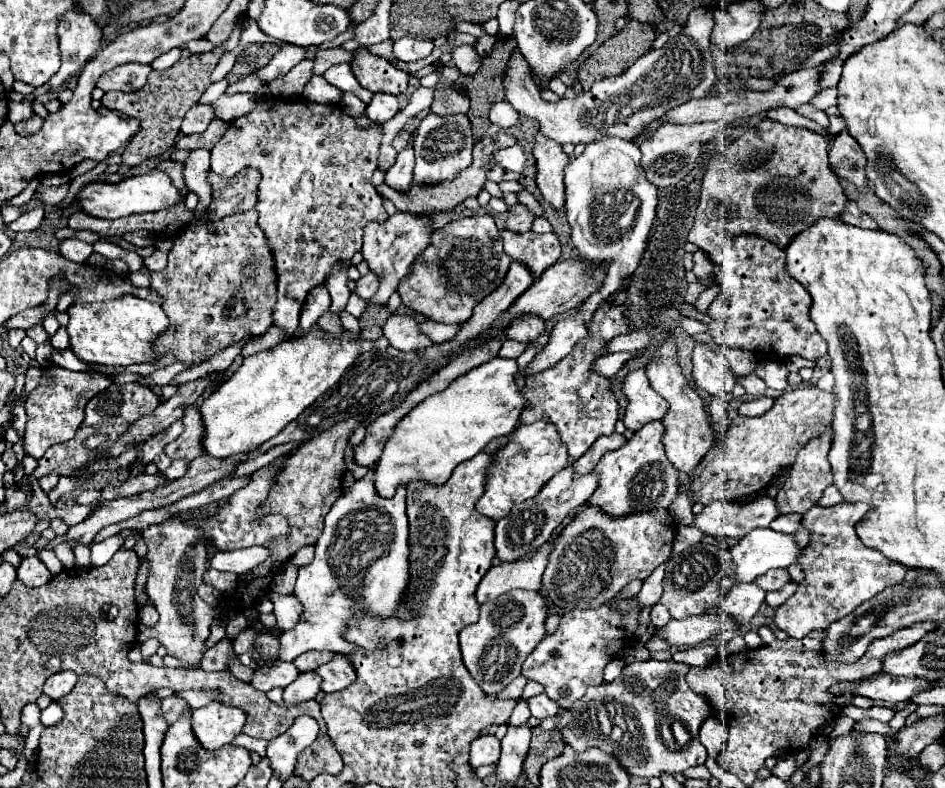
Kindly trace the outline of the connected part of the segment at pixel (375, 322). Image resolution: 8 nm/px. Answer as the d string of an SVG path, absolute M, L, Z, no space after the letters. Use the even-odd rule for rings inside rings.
M388 305L384 307L366 307L366 311L362 313L360 321L360 329L362 329L362 337L368 341L374 341L382 335L382 325L386 323L386 319L390 317Z

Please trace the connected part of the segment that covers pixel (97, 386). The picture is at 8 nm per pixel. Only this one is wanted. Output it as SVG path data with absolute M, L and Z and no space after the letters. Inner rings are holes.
M48 365L42 369L40 385L30 393L26 401L26 433L24 433L24 451L36 459L44 455L44 451L56 443L64 443L72 439L78 425L84 419L86 403L114 381L102 373L88 373L88 371L68 371L58 365Z

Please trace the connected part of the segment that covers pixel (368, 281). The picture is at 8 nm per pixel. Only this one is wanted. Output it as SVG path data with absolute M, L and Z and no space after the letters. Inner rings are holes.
M372 271L364 277L358 279L358 287L356 287L356 293L368 301L374 293L376 293L376 287L380 287L380 275L372 275Z

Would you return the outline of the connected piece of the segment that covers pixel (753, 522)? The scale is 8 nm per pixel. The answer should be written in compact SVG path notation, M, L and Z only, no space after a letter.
M762 495L754 501L714 501L694 517L694 527L714 537L744 537L756 527L768 527L780 511L776 511L776 499Z

